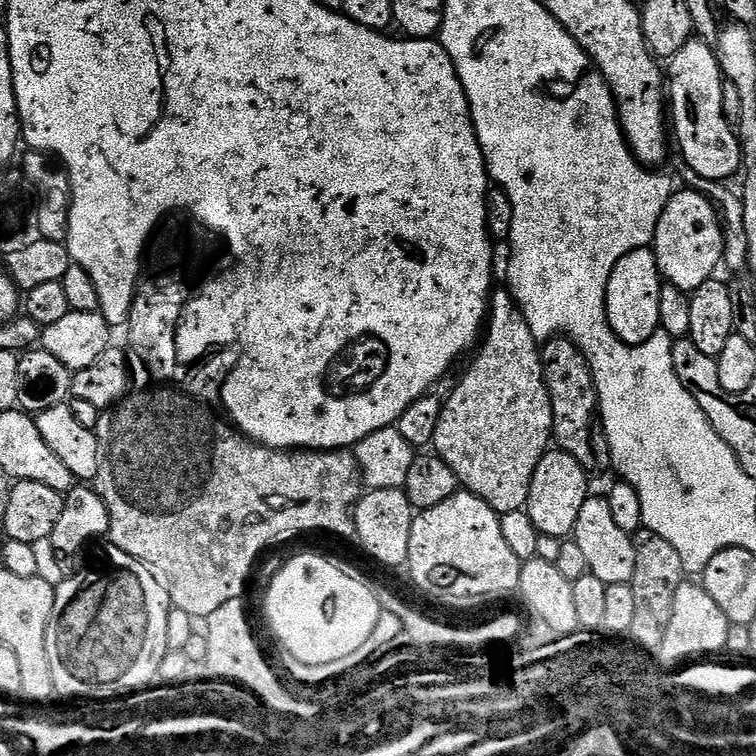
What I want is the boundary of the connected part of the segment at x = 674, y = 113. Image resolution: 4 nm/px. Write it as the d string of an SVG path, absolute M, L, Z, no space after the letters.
M694 38L674 54L666 68L666 84L670 89L670 124L674 129L674 140L680 143L680 152L684 155L684 164L694 174L721 182L731 181L731 176L741 171L740 137L737 129L728 121L722 110L722 86L724 72L720 69L714 50L705 40Z

